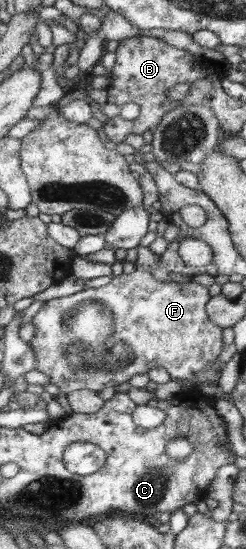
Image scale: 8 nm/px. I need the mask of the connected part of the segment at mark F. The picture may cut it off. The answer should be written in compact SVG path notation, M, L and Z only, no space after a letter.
M140 246L137 248L135 270L128 275L117 275L114 281L105 286L86 288L74 295L45 302L45 306L32 320L35 334L29 345L33 347L37 358L35 369L49 376L51 383L66 394L79 389L97 393L104 388L115 388L118 384L129 382L136 374L147 373L153 367L164 368L175 381L179 378L194 383L217 382L223 368L217 358L223 350L223 327L208 315L207 304L212 298L208 288L193 280L187 283L161 281L153 276L153 270L159 266L159 254L151 247Z

